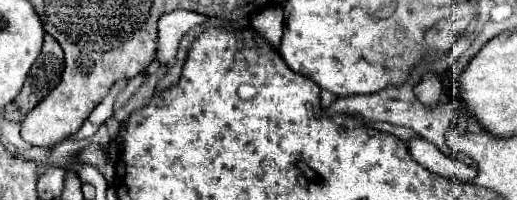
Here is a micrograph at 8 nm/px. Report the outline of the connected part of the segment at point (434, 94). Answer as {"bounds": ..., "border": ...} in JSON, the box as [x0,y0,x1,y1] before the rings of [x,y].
{"bounds":[414,74,442,106],"border":[[[424,74],[422,80],[414,86],[414,92],[420,98],[420,102],[434,106],[442,94],[442,84],[434,74]]]}

